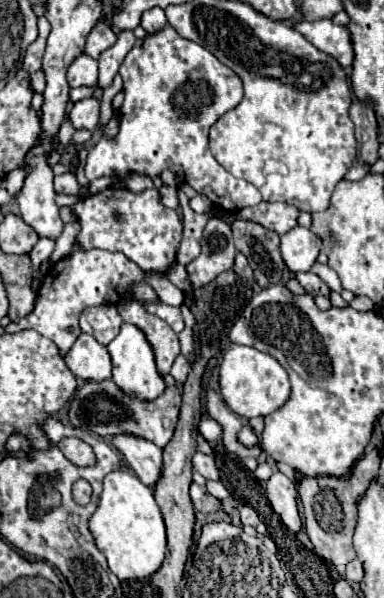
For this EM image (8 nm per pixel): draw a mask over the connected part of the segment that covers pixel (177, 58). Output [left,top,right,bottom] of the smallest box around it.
[84,25,262,211]

